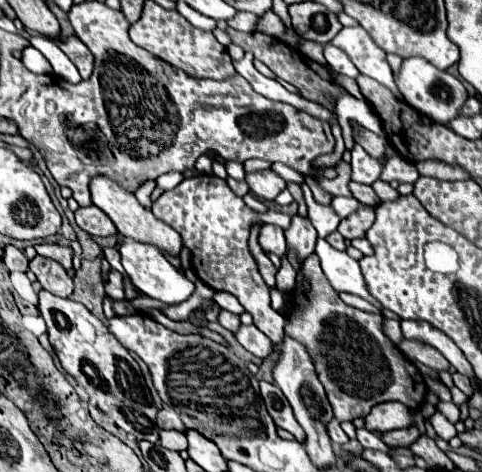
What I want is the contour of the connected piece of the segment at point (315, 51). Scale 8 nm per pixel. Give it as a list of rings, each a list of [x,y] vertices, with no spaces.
[[[298,37],[298,49],[300,49],[306,57],[310,57],[310,59],[322,63],[322,65],[326,65],[326,59],[324,59],[324,55],[322,55],[322,45],[320,45],[320,43],[316,43],[316,41],[306,41],[304,37]]]

